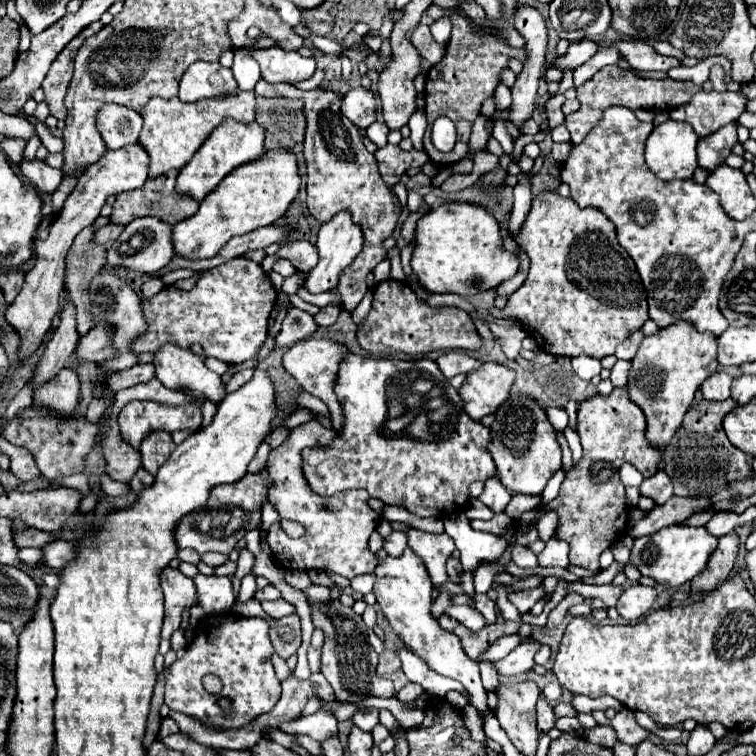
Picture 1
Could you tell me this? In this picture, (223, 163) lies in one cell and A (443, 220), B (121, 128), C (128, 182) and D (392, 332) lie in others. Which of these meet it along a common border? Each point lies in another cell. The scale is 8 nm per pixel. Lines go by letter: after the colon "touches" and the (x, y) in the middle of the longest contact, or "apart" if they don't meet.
A: apart
B: apart
C: apart
D: apart

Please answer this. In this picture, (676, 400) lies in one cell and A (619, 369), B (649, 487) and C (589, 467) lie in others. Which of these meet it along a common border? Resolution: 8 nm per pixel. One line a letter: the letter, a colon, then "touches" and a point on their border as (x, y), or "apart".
A: touches (629, 373)
B: apart
C: touches (645, 422)

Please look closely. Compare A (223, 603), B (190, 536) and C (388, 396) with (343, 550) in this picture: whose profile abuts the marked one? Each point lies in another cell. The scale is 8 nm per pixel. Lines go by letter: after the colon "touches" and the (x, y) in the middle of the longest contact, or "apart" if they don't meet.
A: apart
B: touches (271, 480)
C: touches (311, 486)

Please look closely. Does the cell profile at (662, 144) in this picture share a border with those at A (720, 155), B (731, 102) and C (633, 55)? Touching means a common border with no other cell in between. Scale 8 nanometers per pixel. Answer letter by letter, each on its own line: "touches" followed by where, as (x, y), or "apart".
A: touches (696, 153)
B: touches (688, 123)
C: apart

